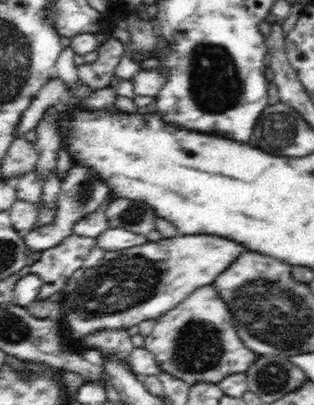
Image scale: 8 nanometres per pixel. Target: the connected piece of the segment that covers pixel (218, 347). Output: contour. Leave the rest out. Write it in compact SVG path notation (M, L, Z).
M214 283L193 290L180 304L155 319L154 330L145 336L143 346L154 354L160 372L164 371L186 382L189 387L199 382L219 383L229 374L245 373L256 360L256 354L240 340L234 320L230 318L228 305L220 298Z

